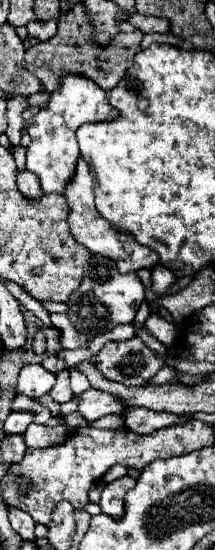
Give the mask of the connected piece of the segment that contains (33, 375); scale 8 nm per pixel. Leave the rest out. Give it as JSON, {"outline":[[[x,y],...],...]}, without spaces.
{"outline":[[[25,365],[19,373],[17,393],[27,395],[31,399],[47,395],[55,385],[55,375],[43,369],[41,365]]]}

